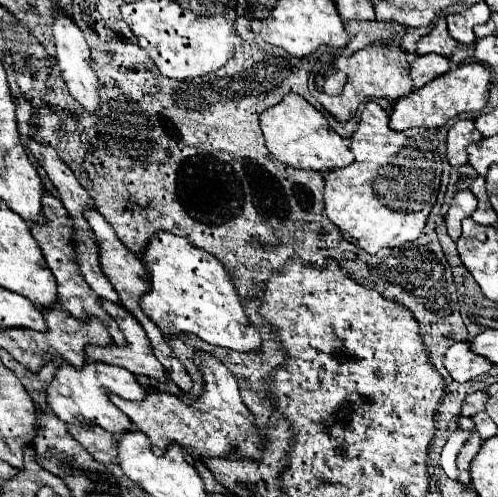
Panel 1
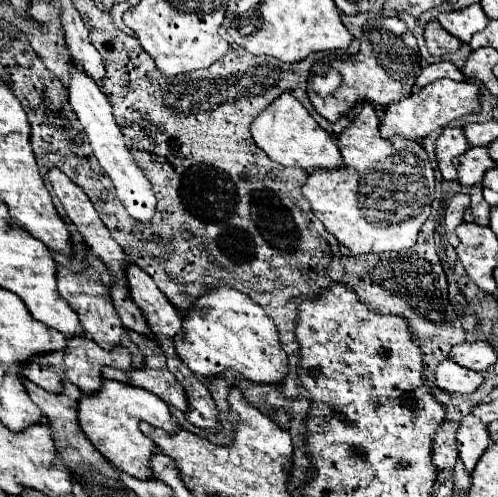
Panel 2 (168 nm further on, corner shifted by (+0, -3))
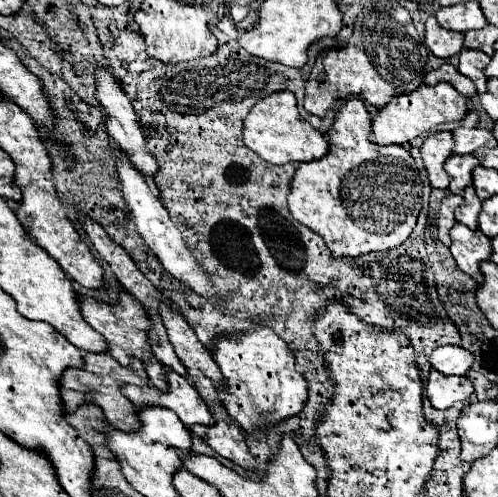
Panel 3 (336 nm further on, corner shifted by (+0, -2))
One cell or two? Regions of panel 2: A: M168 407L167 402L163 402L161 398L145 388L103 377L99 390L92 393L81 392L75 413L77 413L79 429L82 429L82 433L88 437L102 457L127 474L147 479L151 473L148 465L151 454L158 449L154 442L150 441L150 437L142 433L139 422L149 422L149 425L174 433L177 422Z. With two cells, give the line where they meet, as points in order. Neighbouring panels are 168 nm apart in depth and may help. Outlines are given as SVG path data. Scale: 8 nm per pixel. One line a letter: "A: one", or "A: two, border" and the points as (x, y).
A: one

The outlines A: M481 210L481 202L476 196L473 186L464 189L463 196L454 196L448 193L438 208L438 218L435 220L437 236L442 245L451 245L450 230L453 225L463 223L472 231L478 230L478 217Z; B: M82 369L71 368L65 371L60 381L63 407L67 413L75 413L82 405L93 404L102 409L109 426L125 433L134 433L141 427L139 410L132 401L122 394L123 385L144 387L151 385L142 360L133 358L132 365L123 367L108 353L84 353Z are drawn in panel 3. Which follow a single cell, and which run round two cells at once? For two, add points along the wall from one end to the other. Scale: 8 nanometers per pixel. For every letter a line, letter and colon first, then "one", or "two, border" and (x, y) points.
A: two, border (463, 196), (462, 201), (454, 210), (454, 218), (457, 221)
B: one

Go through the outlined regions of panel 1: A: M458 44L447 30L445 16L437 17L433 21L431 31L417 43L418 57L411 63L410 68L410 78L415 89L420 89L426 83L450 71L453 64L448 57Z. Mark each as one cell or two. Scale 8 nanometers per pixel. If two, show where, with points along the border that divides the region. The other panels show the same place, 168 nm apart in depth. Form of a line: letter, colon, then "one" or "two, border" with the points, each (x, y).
A: two, border (418, 56), (435, 52), (447, 57)

